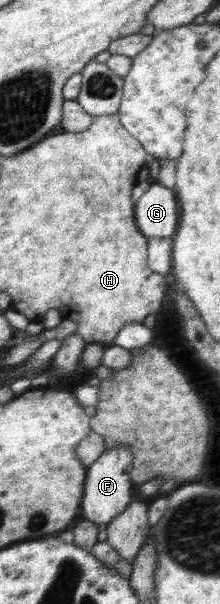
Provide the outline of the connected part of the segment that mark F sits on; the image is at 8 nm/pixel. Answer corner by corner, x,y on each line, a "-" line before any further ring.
129,445
111,447
91,465
86,480
86,492
82,502
82,511
85,519
96,525
105,525
106,528
121,515
130,502
133,500
131,488
133,483
130,479
130,472
133,464
132,450

